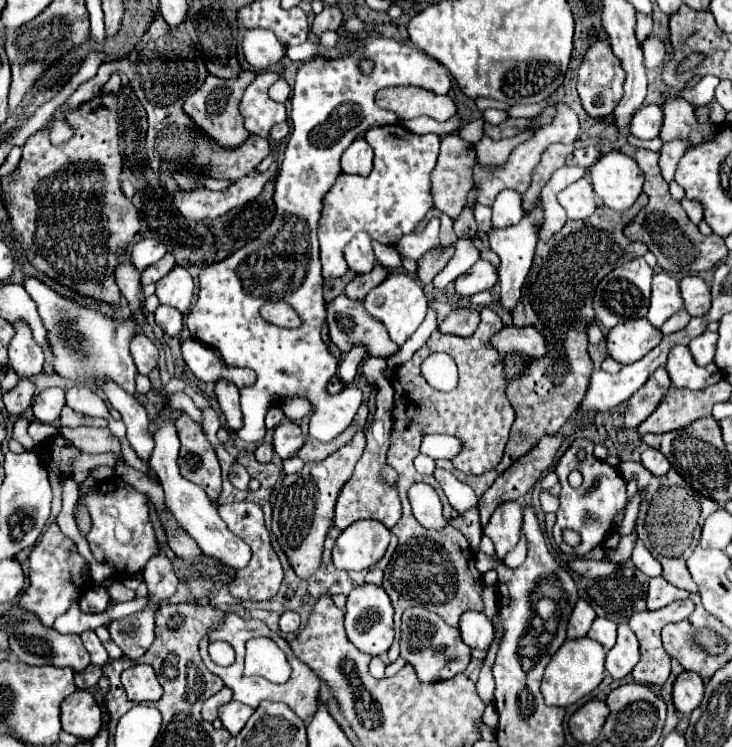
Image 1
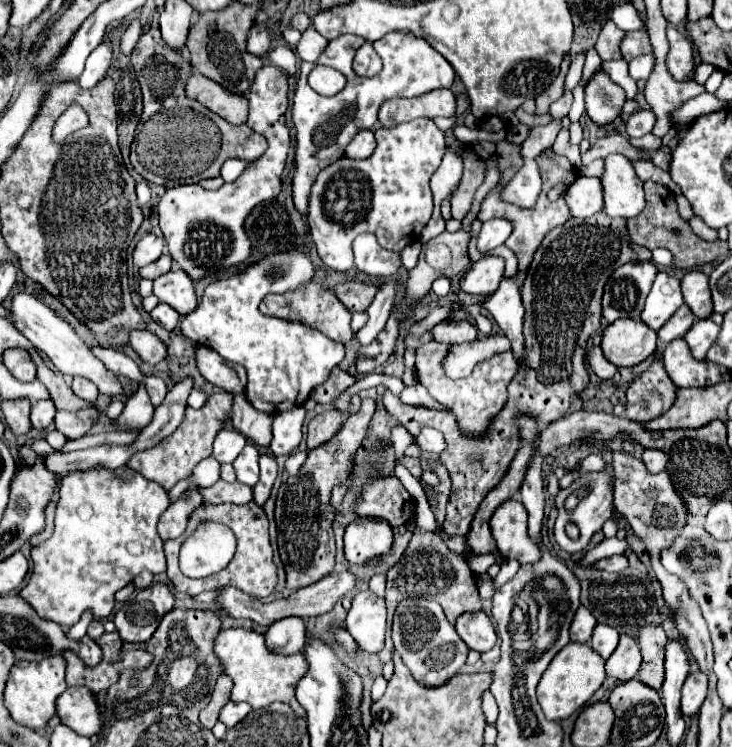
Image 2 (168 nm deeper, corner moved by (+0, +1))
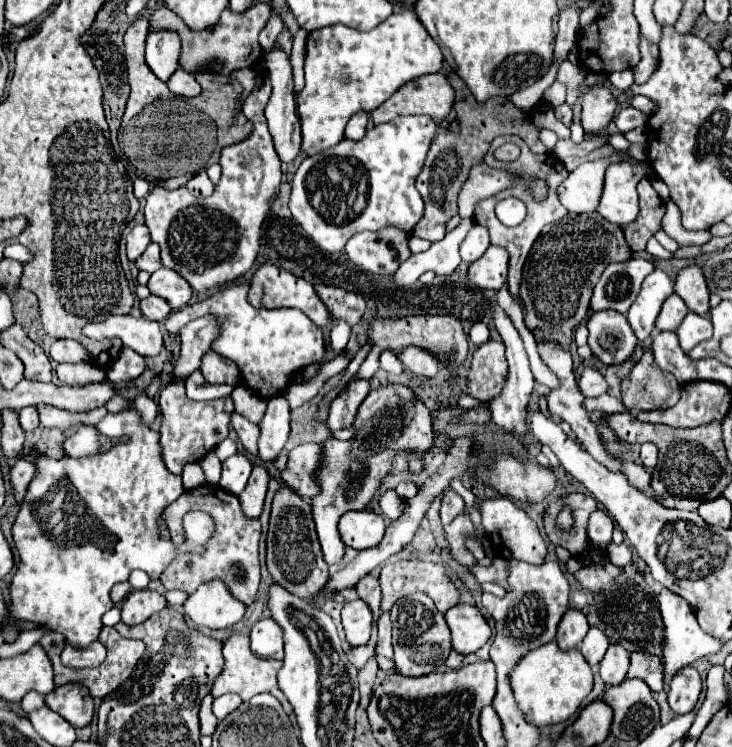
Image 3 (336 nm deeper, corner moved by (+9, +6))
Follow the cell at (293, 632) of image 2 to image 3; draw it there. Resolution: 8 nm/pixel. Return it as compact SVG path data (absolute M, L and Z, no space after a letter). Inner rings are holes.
M274 618L258 620L252 626L252 652L262 658L284 658L284 632L280 630L278 622Z

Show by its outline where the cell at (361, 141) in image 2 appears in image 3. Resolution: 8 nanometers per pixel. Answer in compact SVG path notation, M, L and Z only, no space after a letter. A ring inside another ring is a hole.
M366 112L354 114L354 116L350 118L350 122L348 122L348 126L346 126L344 136L346 136L348 140L360 140L360 138L364 138L364 134L366 134L366 124L368 124L368 114L366 114Z

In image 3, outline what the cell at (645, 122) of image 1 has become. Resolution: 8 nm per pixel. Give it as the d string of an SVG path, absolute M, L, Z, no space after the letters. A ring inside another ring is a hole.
M624 106L624 108L618 112L618 116L616 116L614 122L616 122L618 130L624 134L624 132L630 132L630 130L634 130L634 128L638 128L638 126L646 126L648 116L646 116L644 112L640 112L640 110L632 108L632 106Z

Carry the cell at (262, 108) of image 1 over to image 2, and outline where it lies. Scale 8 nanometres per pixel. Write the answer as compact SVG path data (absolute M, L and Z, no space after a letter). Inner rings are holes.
M267 63L257 73L255 83L247 97L249 99L247 125L253 131L265 135L265 139L269 139L267 151L257 161L251 161L245 167L245 171L237 177L237 181L225 183L217 191L207 191L201 185L179 185L167 189L165 195L161 197L157 205L159 227L167 241L169 255L193 281L203 279L209 273L207 269L227 271L229 267L243 263L251 255L253 247L245 231L245 219L249 217L255 205L273 199L281 193L281 173L287 161L291 141L289 127L279 123L279 117L289 107L287 93L289 93L287 73Z

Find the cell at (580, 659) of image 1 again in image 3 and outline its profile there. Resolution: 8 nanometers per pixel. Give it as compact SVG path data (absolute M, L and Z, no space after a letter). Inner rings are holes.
M556 642L540 646L528 652L516 666L510 676L510 684L516 694L516 702L524 712L526 720L534 726L548 726L558 724L574 716L580 708L580 702L592 690L592 670L580 650L560 650Z

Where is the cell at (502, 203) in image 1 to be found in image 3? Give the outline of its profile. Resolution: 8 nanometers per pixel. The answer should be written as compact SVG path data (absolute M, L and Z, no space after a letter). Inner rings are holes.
M474 224L472 230L466 234L462 246L460 246L460 256L466 264L472 264L474 260L478 260L486 248L490 246L490 236L488 236L488 228Z

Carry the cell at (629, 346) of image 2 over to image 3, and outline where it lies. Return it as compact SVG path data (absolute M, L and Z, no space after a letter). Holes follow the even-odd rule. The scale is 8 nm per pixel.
M612 310L594 312L588 320L588 330L588 346L592 354L608 366L624 364L638 346L638 338L632 334L626 316Z

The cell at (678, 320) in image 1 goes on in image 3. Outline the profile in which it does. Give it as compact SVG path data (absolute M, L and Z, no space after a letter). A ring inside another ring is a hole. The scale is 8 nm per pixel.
M672 294L666 302L664 302L664 306L662 306L662 310L660 310L660 314L658 314L658 320L656 320L656 328L662 332L662 330L678 330L678 326L682 324L682 320L684 320L684 316L688 314L688 308L686 308L686 304L684 304L684 300L680 300L678 298L678 294Z

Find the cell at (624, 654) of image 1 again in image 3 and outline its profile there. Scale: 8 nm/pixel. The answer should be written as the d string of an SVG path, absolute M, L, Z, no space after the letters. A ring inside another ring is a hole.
M610 646L600 662L600 676L608 686L620 684L628 672L628 652L622 646Z

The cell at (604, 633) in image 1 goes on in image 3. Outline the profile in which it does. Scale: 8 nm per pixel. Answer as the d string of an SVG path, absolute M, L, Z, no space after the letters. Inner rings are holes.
M590 628L588 634L586 634L586 638L582 640L580 652L584 654L584 658L588 660L588 664L590 664L594 670L598 668L600 660L604 658L608 644L610 644L610 642L608 642L606 634L604 634L602 630L598 630L598 628Z

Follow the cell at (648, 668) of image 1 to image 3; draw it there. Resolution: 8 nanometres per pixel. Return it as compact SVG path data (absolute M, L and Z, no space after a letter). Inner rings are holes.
M632 652L628 678L640 678L650 686L652 692L660 692L664 688L662 660L658 656L646 654L646 652Z

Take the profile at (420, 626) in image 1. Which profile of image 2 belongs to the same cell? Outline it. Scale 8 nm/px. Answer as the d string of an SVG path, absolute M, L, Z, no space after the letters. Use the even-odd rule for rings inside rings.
M403 599L399 603L393 619L393 643L415 681L425 687L439 687L447 683L459 673L469 653L469 647L447 621L441 605L431 599Z

